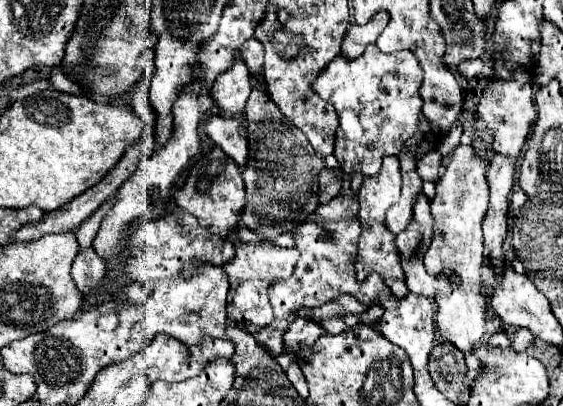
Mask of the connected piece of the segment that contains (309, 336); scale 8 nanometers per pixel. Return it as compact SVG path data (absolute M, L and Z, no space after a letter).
M299 316L285 330L285 334L283 334L283 346L285 346L287 352L299 352L299 350L309 348L311 344L315 344L315 340L319 336L323 336L323 334L325 334L325 330L319 324L307 320L303 316Z

